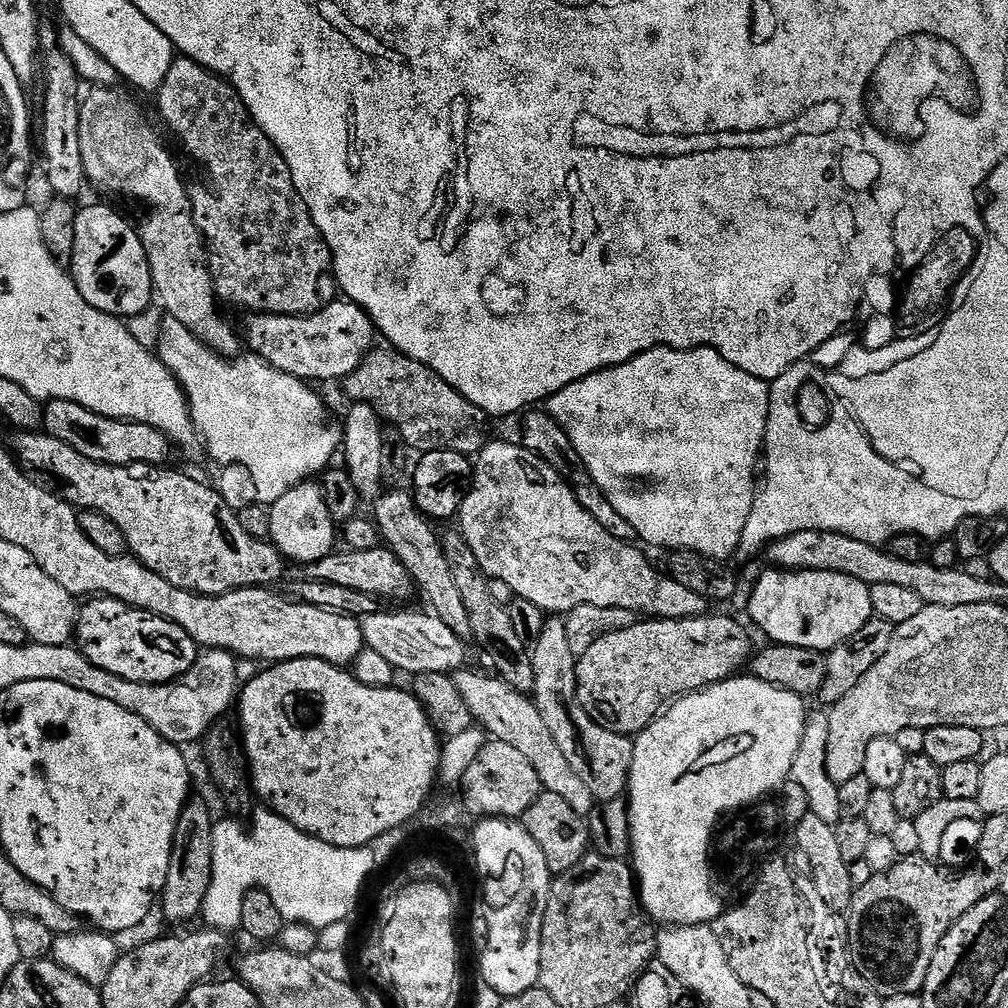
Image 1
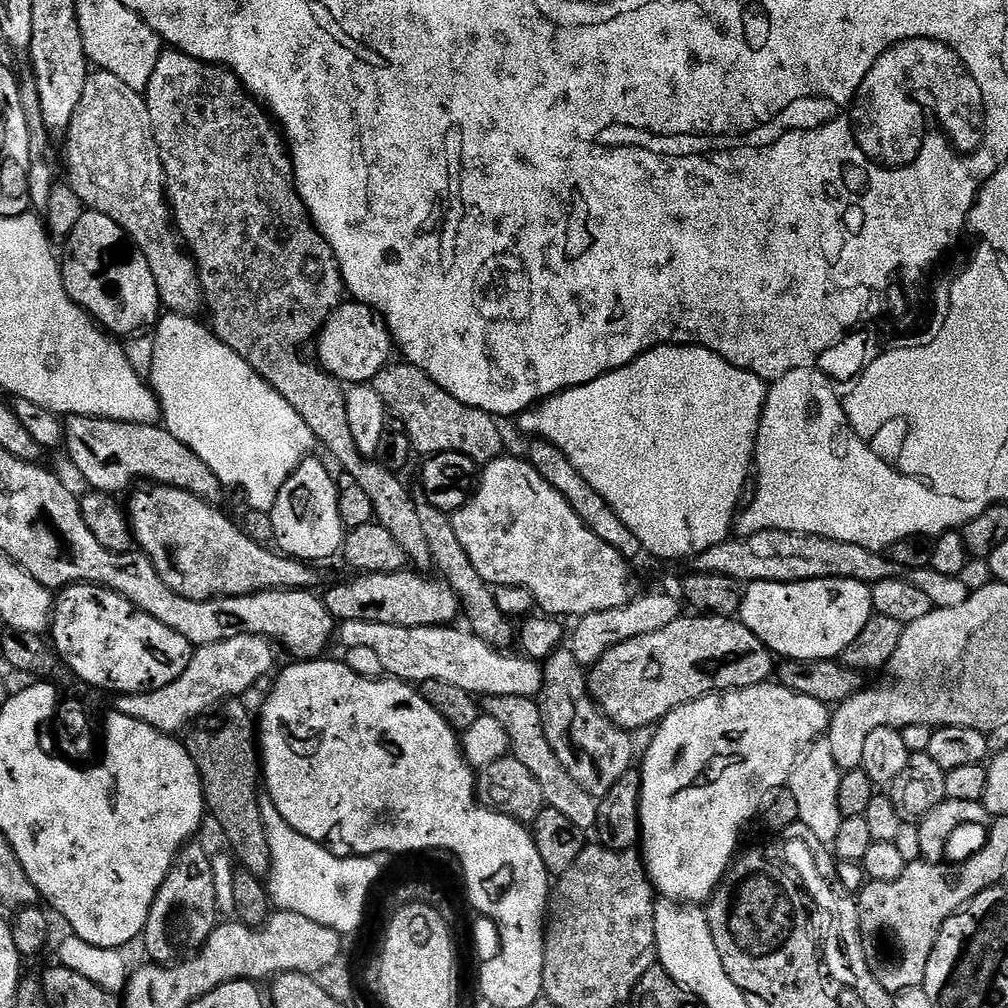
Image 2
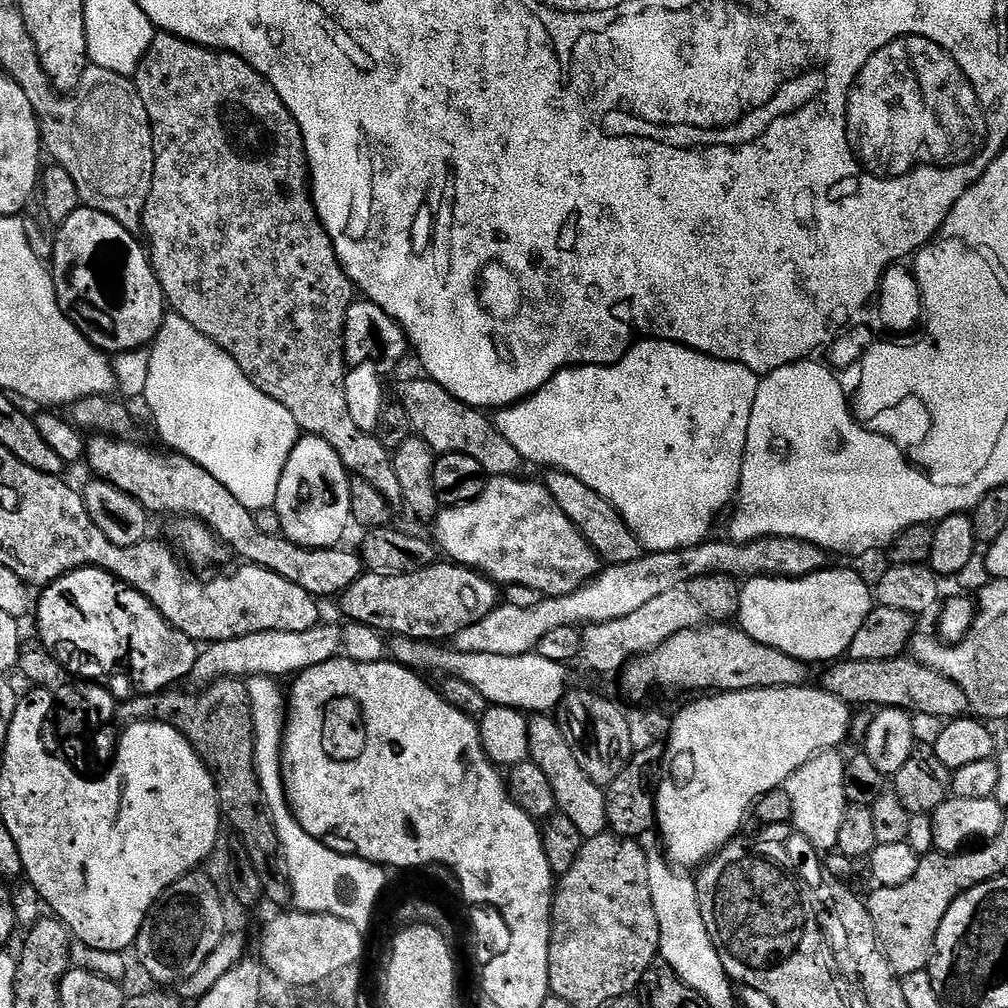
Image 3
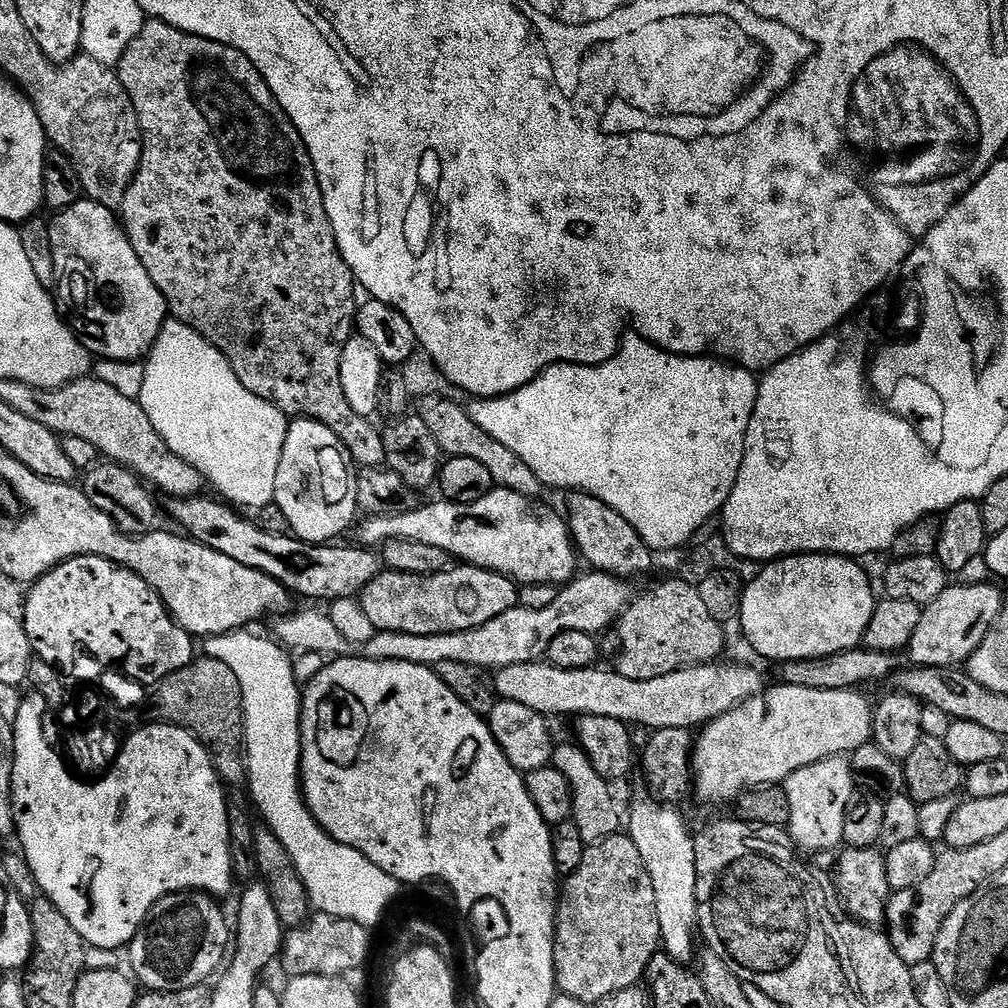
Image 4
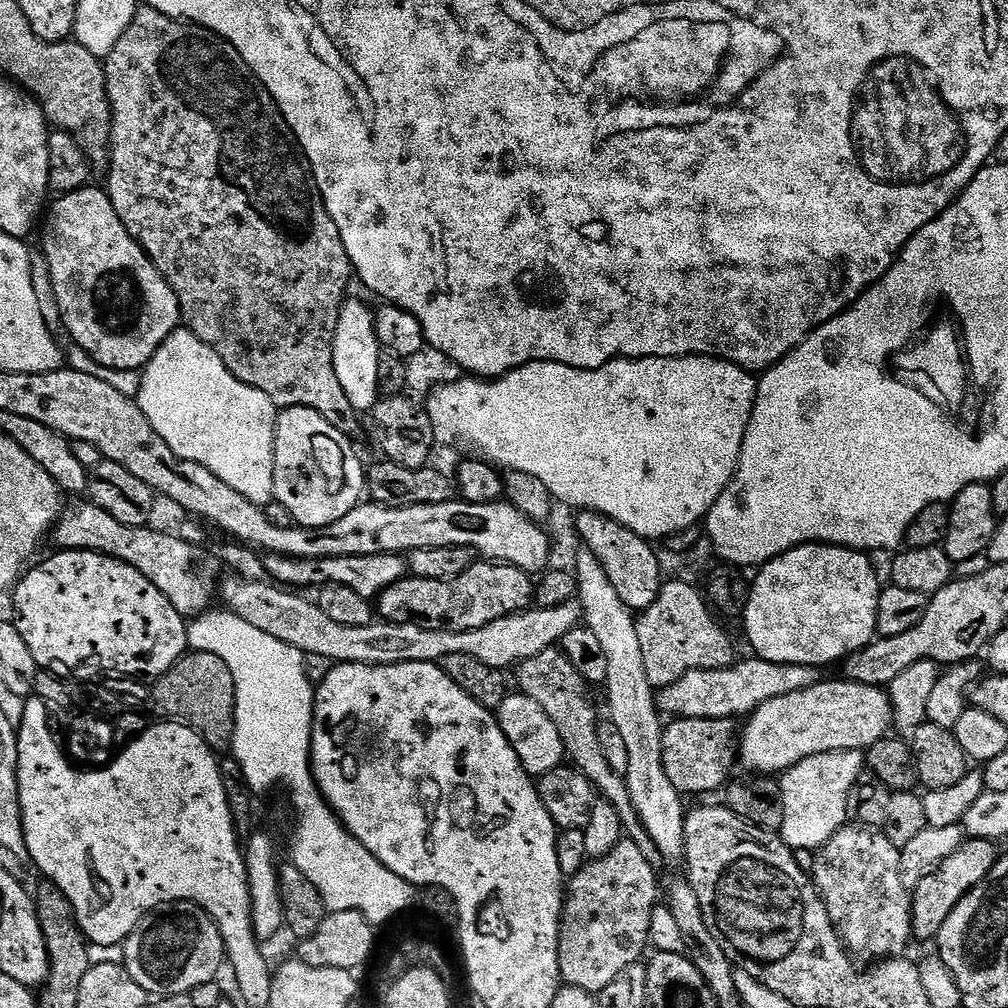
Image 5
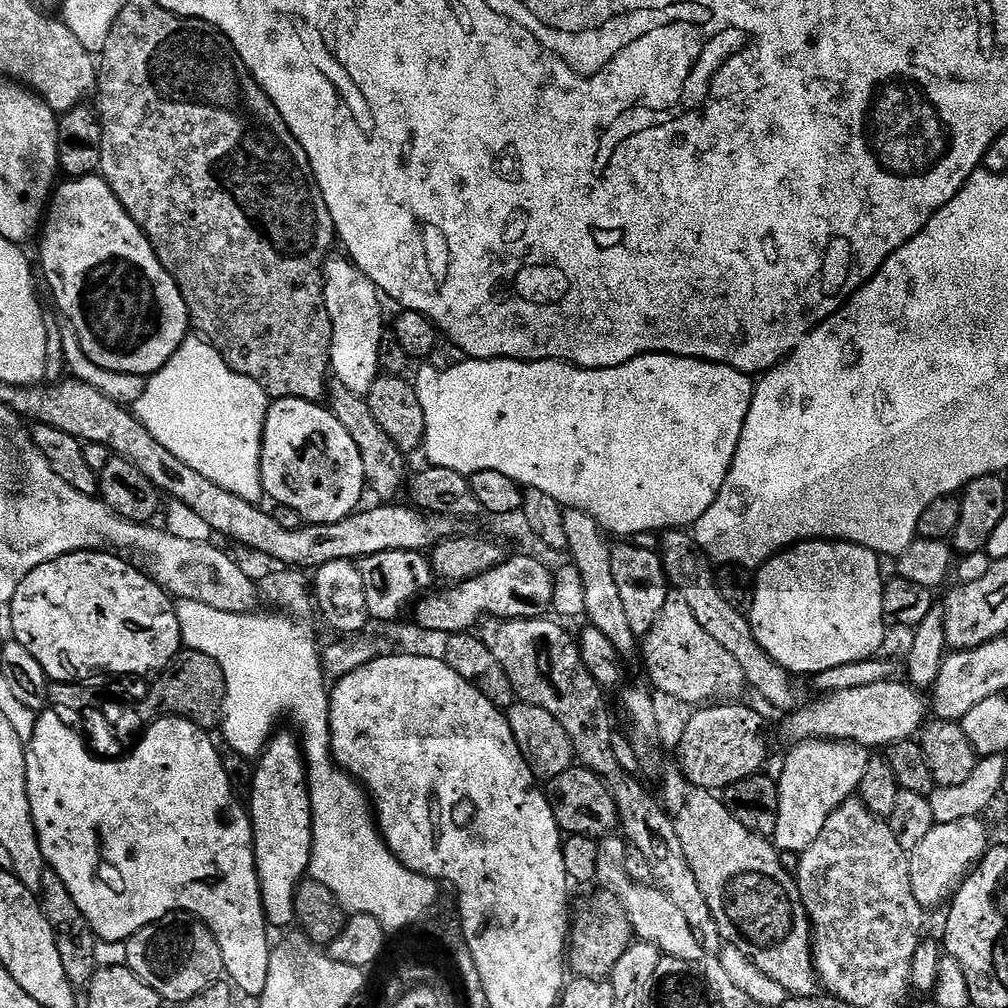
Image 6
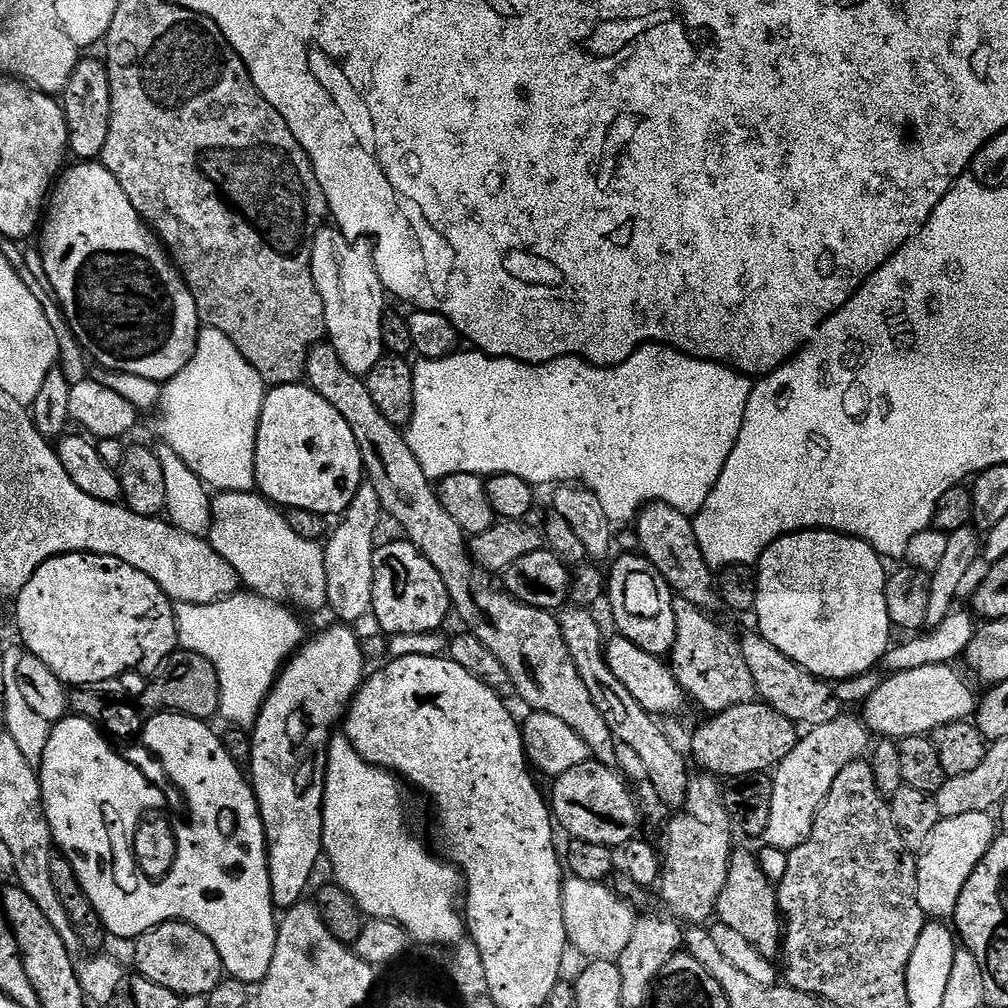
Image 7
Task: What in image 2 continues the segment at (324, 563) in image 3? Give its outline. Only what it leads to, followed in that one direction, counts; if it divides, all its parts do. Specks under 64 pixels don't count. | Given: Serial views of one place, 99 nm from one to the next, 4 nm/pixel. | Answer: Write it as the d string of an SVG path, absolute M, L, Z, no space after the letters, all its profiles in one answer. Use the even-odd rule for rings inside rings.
M69 415L64 420L64 443L63 447L68 448L68 456L72 459L72 464L84 475L84 480L88 483L89 489L97 492L109 494L120 494L123 488L131 489L132 480L140 480L143 476L151 478L157 484L170 484L174 488L187 488L195 496L201 496L203 500L209 502L219 501L222 485L220 479L210 470L190 446L186 446L170 434L167 428L159 423L151 424L131 424L126 420L108 420L105 416L80 416Z

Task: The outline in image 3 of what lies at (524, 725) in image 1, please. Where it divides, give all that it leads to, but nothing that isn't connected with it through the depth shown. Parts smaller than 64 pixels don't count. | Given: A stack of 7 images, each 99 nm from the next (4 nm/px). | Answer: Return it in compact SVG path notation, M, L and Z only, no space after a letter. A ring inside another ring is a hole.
M536 714L529 719L528 729L530 730L530 760L538 766L538 770L546 773L550 778L550 786L554 786L556 807L559 812L566 814L578 831L586 838L589 836L601 836L609 831L608 818L606 814L606 792L601 785L595 784L582 770L578 758L574 758L574 750L570 750L566 737L556 724L555 719L548 714Z

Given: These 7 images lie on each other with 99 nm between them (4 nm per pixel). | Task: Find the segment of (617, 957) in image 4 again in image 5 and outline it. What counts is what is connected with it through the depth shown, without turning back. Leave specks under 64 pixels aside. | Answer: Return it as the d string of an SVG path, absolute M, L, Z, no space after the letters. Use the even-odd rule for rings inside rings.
M625 838L618 846L614 846L614 850L610 850L610 854L589 859L584 868L578 870L578 874L567 881L564 910L560 917L560 978L565 985L578 986L578 990L598 994L602 990L606 990L606 986L610 986L610 982L614 982L614 978L618 978L630 965L637 963L645 955L644 947L646 949L649 947L652 934L652 909L657 907L656 895L660 892L656 874L658 874L657 869L646 860L646 855L642 854L640 847L631 838Z

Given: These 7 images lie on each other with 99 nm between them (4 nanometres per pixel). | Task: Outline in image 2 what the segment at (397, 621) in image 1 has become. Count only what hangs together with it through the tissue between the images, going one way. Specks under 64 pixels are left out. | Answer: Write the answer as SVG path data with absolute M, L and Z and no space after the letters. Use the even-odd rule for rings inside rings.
M346 620L339 625L338 628L338 640L340 636L341 649L347 650L354 646L370 646L372 650L377 651L378 656L382 658L387 675L397 680L405 682L423 682L426 680L441 680L442 682L450 682L454 686L462 686L462 690L475 694L480 698L487 698L489 696L530 696L533 698L539 697L540 688L544 684L544 670L543 667L537 661L529 660L527 656L523 654L515 654L516 656L508 656L507 651L501 650L491 644L487 644L482 637L477 636L475 632L471 630L465 630L456 628L457 626L441 626L434 624L430 626L400 626L398 624L387 624L386 622L378 622L377 620Z

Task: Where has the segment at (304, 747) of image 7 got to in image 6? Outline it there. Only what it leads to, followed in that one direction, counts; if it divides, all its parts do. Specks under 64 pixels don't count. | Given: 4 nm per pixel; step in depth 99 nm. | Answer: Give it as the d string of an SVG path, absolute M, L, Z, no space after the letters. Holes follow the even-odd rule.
M277 731L260 753L250 777L252 783L252 841L256 855L256 873L262 894L264 916L273 929L288 928L297 923L296 888L309 875L312 867L312 807L308 789L308 765L304 762L304 750L297 733Z

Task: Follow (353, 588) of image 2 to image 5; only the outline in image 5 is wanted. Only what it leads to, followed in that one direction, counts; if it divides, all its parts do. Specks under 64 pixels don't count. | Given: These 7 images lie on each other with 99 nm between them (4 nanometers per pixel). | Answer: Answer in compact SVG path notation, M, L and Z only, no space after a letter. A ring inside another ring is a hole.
M476 562L461 576L449 580L423 580L409 575L403 580L394 582L394 586L390 586L378 597L378 616L381 621L389 624L417 624L426 630L441 628L444 632L465 632L478 630L478 626L486 626L498 618L515 612L529 611L533 607L535 594L536 584L533 577L522 569L499 562Z

